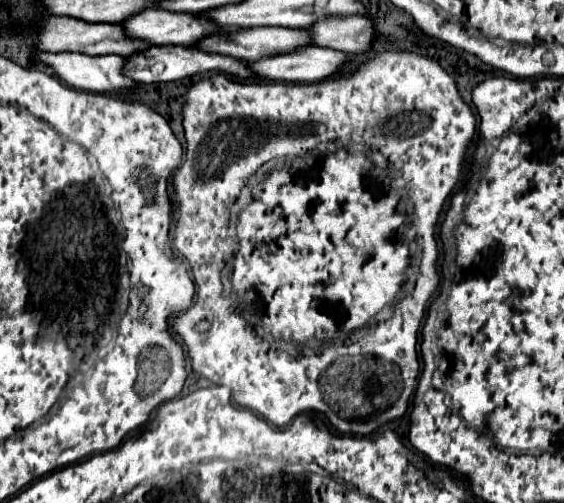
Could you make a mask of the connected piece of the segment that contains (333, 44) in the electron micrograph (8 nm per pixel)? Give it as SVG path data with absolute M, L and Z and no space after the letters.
M325 16L305 28L313 46L341 52L365 52L373 40L373 24L367 16Z

